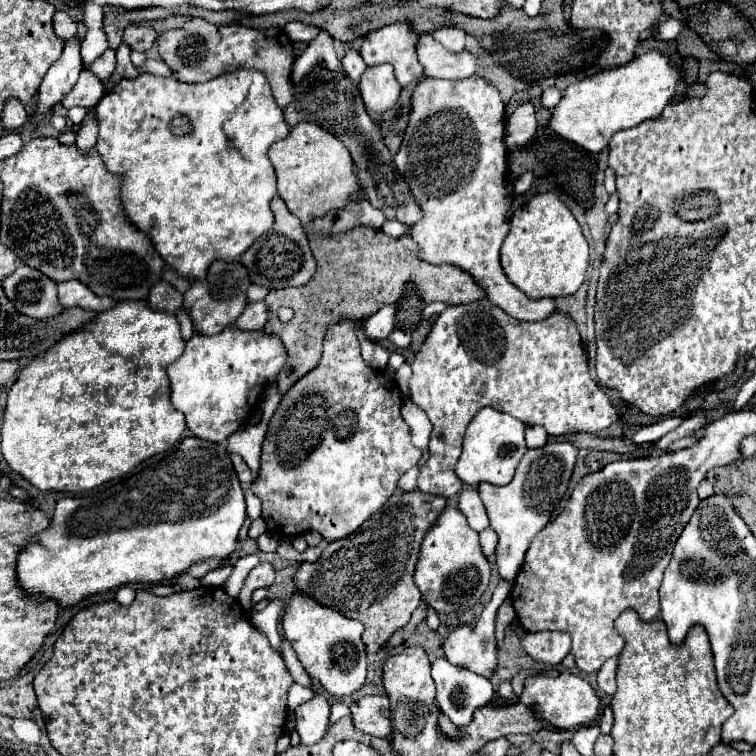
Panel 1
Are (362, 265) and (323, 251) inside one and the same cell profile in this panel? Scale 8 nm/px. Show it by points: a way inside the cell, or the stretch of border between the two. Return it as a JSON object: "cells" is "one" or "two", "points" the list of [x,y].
{"cells":"one","points":[[343,259]]}

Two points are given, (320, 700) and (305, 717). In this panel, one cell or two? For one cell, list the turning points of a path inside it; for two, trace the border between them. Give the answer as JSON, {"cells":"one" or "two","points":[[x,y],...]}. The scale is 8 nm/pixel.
{"cells":"one","points":[[316,711]]}

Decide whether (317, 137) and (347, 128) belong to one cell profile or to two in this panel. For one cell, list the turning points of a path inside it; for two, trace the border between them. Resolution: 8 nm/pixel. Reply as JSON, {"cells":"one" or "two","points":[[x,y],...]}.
{"cells":"two","points":[[291,128],[302,123],[315,123],[328,131],[328,133],[332,133],[334,137],[340,139],[352,156],[357,178],[365,198],[372,204]]}

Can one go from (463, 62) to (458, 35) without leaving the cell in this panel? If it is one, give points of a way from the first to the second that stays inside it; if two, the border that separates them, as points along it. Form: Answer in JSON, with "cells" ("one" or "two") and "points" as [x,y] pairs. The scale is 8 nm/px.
{"cells":"two","points":[[433,34],[434,39],[436,39],[438,43],[441,43],[448,51],[458,54],[465,50]]}

